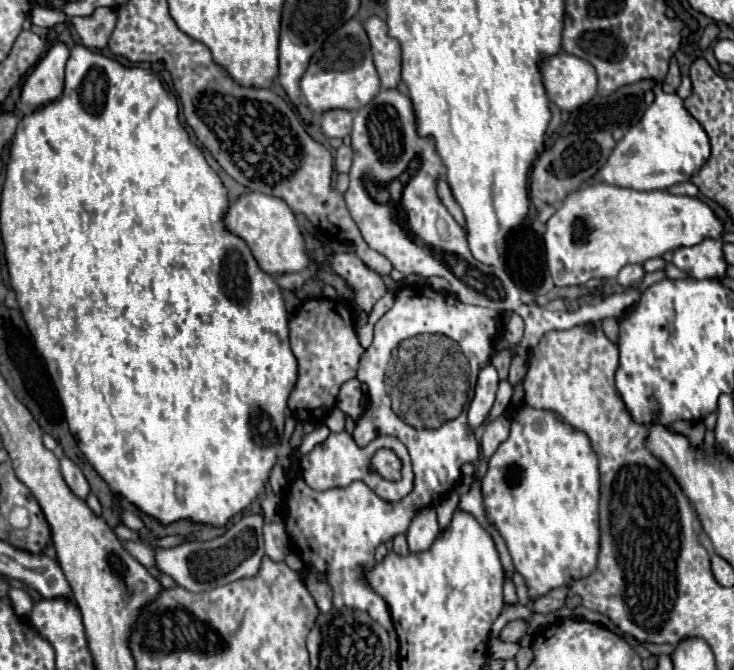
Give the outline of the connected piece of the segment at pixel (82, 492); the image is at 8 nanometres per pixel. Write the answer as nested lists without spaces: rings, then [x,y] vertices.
[[[67,456],[61,458],[61,474],[63,474],[63,480],[67,482],[67,486],[71,488],[71,492],[81,498],[81,500],[87,500],[91,488],[89,488],[89,482],[85,480],[83,472],[79,470],[77,464],[73,464]]]

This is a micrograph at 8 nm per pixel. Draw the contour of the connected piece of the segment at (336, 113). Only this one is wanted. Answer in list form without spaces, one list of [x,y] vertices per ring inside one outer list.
[[[331,110],[321,116],[321,130],[327,138],[345,138],[351,132],[353,114],[347,110]]]

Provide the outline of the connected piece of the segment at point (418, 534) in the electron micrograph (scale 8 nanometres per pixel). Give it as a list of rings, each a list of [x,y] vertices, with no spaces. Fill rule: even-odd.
[[[421,508],[415,518],[411,520],[411,526],[407,530],[407,542],[411,552],[423,552],[427,550],[435,536],[439,534],[439,522],[433,508]]]

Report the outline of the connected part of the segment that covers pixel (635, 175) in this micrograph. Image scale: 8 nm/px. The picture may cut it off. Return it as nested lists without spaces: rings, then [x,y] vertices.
[[[655,86],[655,102],[645,110],[643,118],[629,128],[623,140],[617,142],[607,168],[599,172],[599,180],[635,188],[635,190],[667,190],[675,184],[689,182],[711,158],[711,144],[703,126],[685,110],[677,94],[665,94]]]

